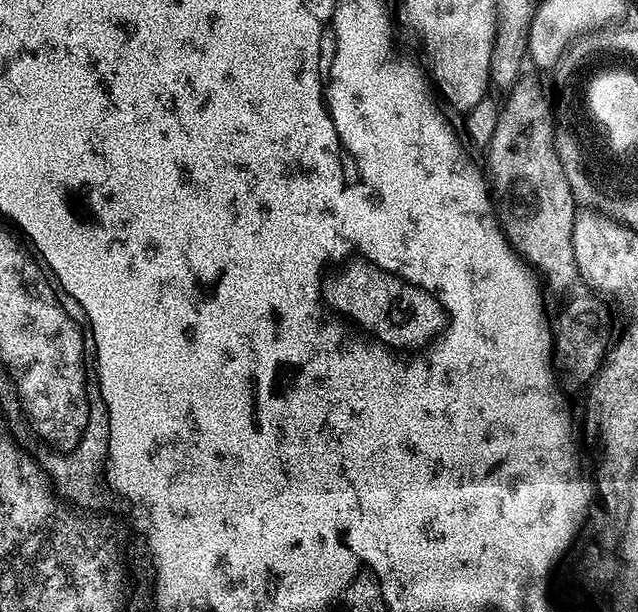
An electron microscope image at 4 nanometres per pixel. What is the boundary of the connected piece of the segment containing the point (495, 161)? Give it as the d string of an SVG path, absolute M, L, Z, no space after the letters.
M525 76L514 82L508 91L509 99L504 99L500 107L498 124L487 145L489 151L487 178L491 183L491 197L495 203L497 221L501 223L501 230L510 246L533 267L538 275L543 276L548 285L550 282L555 289L565 290L579 278L575 252L571 248L575 199L568 184L565 163L555 145L553 110L549 107L544 92L532 82L533 80L532 77Z

